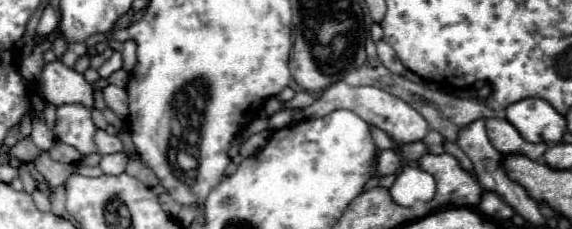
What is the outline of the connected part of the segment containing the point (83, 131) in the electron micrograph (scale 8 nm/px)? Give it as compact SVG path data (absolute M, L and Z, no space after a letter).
M62 105L56 111L56 135L62 143L80 149L80 153L94 153L94 131L90 111L82 105Z

